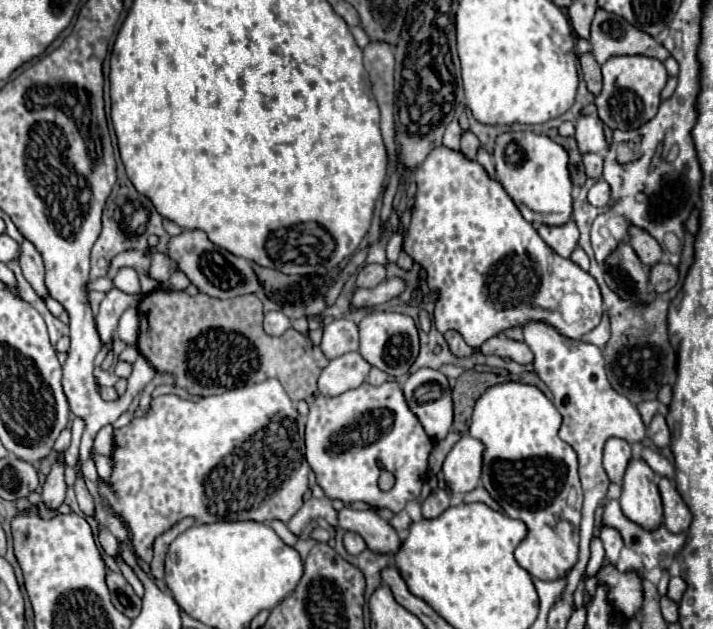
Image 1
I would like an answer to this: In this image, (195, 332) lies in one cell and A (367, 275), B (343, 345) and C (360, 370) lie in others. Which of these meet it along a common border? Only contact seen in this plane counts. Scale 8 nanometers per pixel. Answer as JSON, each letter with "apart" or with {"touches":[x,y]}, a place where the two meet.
{"A":"apart","B":{"touches":[323,353]},"C":{"touches":[319,376]}}

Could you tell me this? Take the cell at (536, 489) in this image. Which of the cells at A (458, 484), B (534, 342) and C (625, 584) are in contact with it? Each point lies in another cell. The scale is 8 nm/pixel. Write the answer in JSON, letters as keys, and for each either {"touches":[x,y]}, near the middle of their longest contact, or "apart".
{"A":{"touches":[482,454]},"B":{"touches":[578,472]},"C":"apart"}

